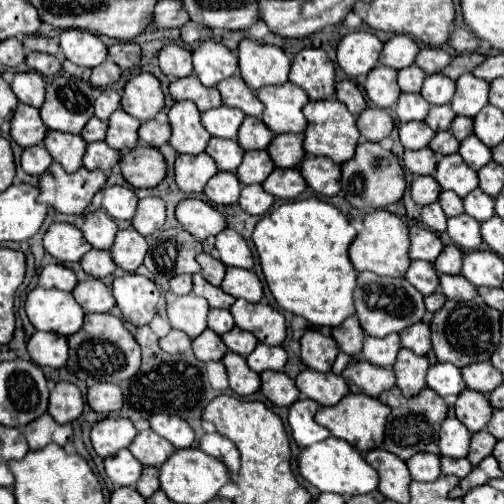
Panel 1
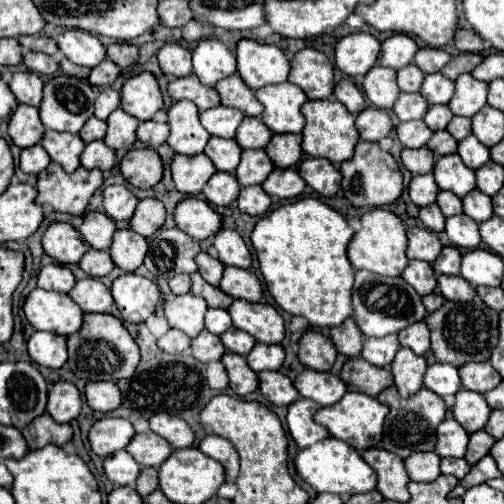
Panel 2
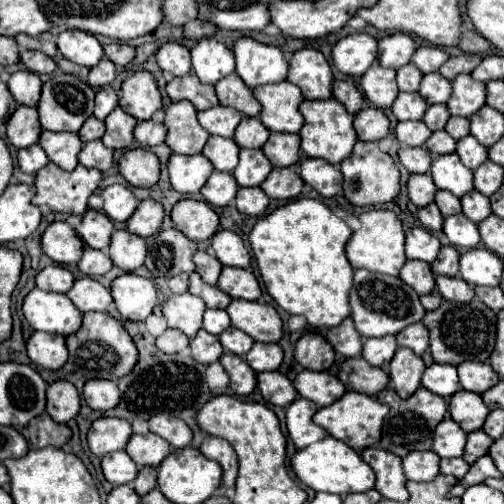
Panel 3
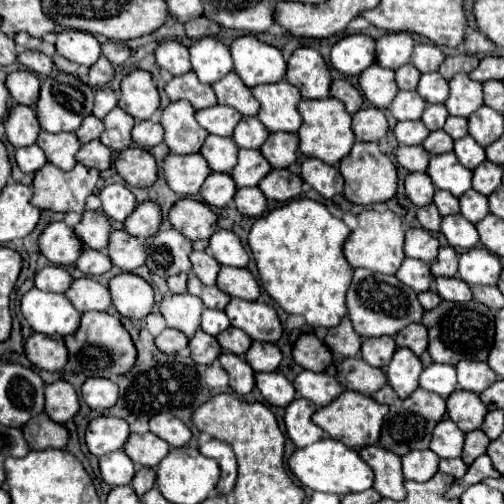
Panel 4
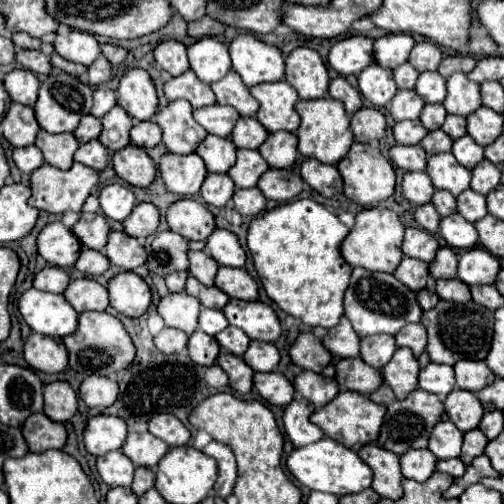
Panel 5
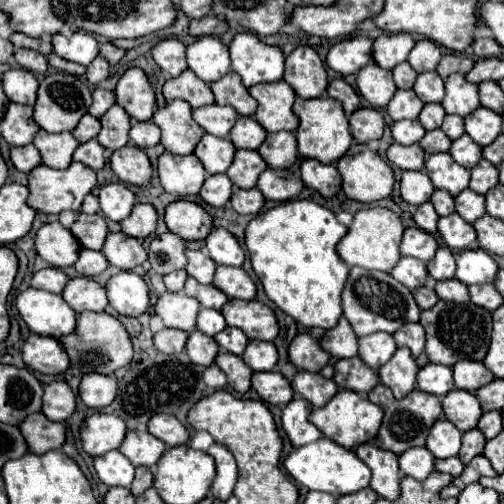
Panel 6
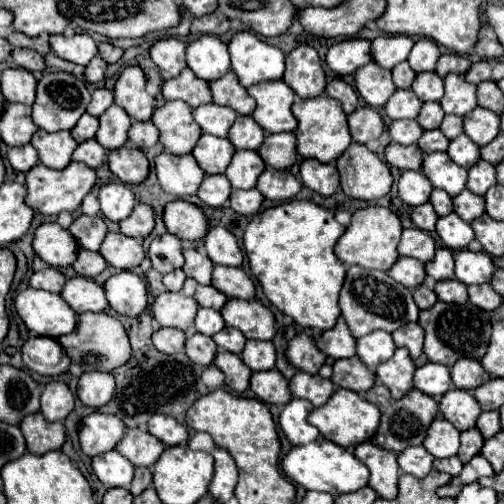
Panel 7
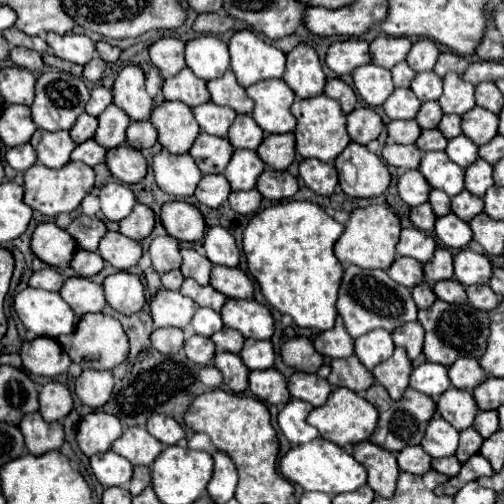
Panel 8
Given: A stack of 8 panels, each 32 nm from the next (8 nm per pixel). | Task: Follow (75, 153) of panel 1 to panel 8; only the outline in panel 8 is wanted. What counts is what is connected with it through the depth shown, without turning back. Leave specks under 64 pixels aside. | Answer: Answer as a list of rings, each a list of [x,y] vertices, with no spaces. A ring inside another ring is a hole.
[[[36,130],[30,138],[32,148],[38,154],[38,160],[48,166],[48,168],[60,168],[70,160],[70,152],[76,148],[72,142],[70,134],[66,130],[58,132],[46,132],[46,130]]]

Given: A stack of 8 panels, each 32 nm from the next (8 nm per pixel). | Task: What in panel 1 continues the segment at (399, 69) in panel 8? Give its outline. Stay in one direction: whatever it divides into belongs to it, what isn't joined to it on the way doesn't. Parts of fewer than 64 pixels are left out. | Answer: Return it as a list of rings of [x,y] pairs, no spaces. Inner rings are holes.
[[[416,64],[398,70],[398,86],[402,92],[420,92],[426,72],[420,70]]]

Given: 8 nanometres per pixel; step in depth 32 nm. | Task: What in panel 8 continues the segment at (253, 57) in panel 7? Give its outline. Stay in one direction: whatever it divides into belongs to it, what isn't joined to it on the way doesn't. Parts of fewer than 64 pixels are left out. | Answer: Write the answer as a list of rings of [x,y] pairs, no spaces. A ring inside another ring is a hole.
[[[238,30],[228,42],[230,66],[240,86],[248,88],[266,78],[282,78],[286,56],[272,44],[260,40],[252,30]]]

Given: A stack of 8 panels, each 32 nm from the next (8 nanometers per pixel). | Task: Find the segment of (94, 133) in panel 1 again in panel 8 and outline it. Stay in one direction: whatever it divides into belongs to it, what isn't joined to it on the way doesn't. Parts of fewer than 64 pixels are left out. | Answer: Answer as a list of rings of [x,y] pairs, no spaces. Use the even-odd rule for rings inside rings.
[[[84,112],[84,114],[78,116],[76,124],[70,128],[70,136],[72,136],[72,140],[74,140],[76,144],[80,144],[80,142],[92,138],[94,132],[96,132],[96,128],[98,128],[98,120],[96,120],[94,116],[88,116],[88,114]]]

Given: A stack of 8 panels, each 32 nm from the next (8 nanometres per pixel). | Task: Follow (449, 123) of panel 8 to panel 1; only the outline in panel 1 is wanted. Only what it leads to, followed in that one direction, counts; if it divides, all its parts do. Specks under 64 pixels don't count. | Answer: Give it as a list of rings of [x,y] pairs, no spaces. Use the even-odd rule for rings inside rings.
[[[456,116],[450,124],[450,132],[452,132],[452,136],[456,136],[456,140],[464,140],[466,136],[472,134],[472,118]]]

